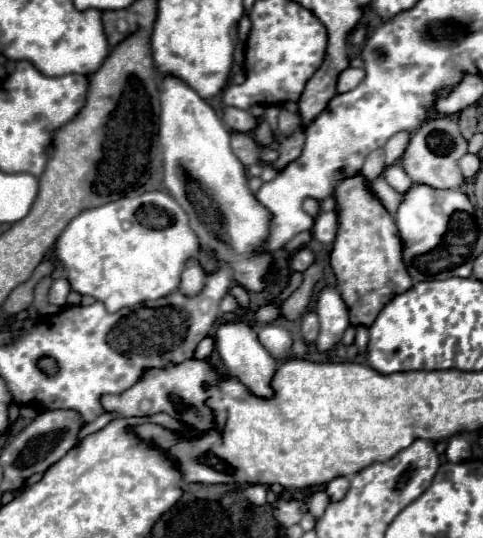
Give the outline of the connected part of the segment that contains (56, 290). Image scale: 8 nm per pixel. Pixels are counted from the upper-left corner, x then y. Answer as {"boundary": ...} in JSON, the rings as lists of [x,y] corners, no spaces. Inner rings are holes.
{"boundary":[[[57,279],[49,289],[49,303],[57,307],[65,307],[67,295],[69,295],[69,283],[65,283],[65,279]]]}

